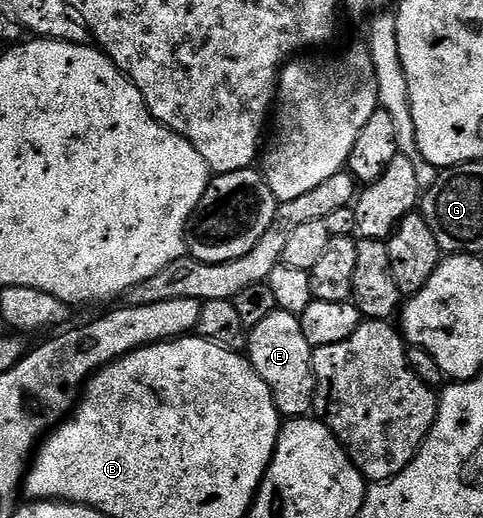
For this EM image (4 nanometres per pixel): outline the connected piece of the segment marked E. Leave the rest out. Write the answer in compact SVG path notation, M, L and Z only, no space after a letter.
M276 310L249 330L245 352L257 374L269 386L280 413L287 418L303 418L315 404L315 371L311 365L313 349L309 342L305 342L298 315L294 311L283 311Z

